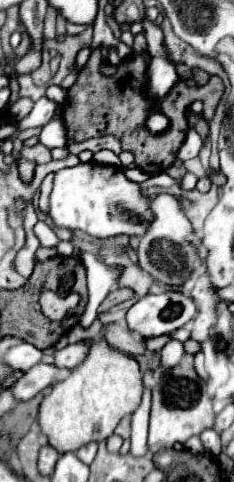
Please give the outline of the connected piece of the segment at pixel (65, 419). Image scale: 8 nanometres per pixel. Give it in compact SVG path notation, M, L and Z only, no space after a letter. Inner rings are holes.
M97 341L91 345L87 359L43 397L39 407L39 425L47 443L63 455L77 451L91 441L105 441L113 435L119 421L139 407L141 397L143 383L137 361L111 349L105 341Z

